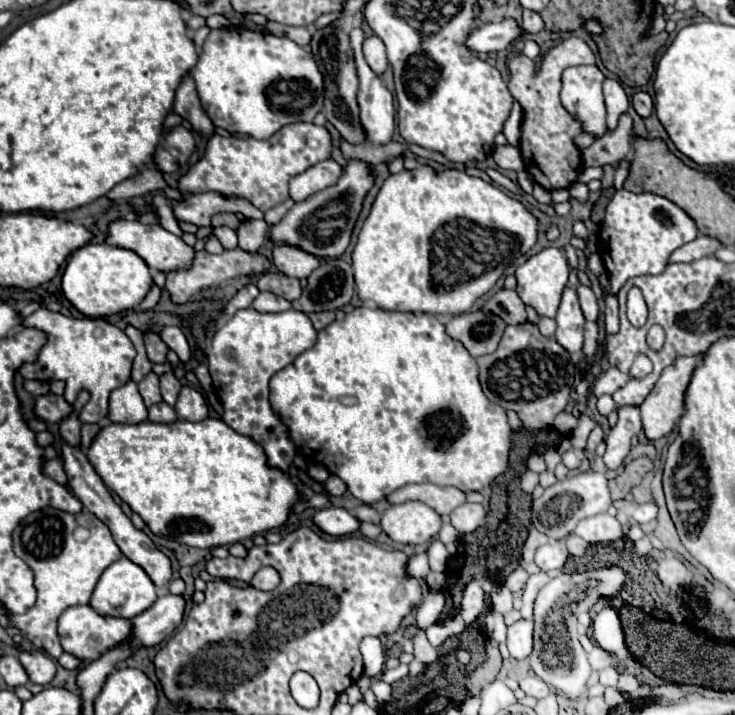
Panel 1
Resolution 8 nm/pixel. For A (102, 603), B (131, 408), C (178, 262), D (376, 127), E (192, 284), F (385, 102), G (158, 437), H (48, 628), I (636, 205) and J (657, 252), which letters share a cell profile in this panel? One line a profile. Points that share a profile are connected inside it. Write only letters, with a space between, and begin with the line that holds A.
A
B
C
D F
E
G
H
I J

